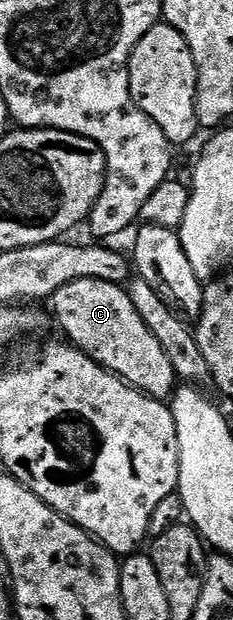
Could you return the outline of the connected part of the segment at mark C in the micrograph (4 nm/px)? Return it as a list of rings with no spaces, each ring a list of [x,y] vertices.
[[[92,278],[68,282],[68,286],[60,286],[60,290],[54,292],[53,304],[54,316],[58,319],[59,326],[66,331],[65,339],[84,355],[90,356],[99,366],[113,372],[133,388],[139,388],[147,396],[155,396],[161,401],[173,397],[176,391],[176,377],[172,362],[168,362],[168,354],[164,354],[164,346],[156,342],[152,330],[144,326],[144,318],[136,314],[136,306],[132,306],[130,293],[123,285]]]

